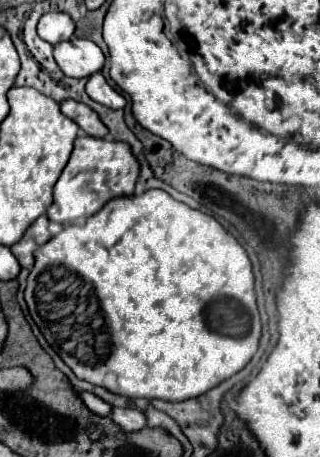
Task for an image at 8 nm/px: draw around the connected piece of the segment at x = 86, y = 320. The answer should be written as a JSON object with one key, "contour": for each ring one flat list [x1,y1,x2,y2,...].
{"contour":[[150,189,144,191,142,195,134,193,128,197,126,195,114,197,96,215,88,217,86,223,66,225,48,243,40,245,36,249,34,265,26,279,24,301,28,305,30,317,42,331,48,345,60,355,60,359,74,371,78,379,84,379,92,385,100,385,116,395,126,395,130,399,146,397,146,399,176,401,176,399,198,397,200,393,206,393,208,389,216,387,224,379,244,369,244,365,256,353,260,339,260,315,254,295,254,275,246,251,214,217,190,209,188,205,172,199,162,189]]}

